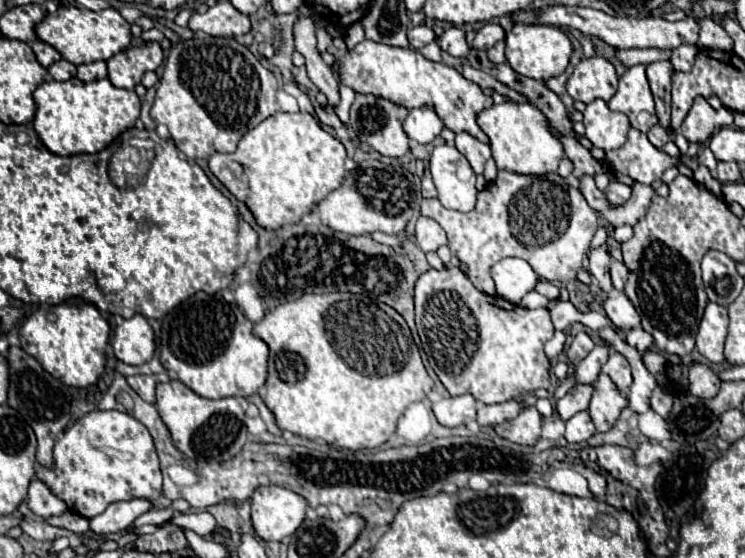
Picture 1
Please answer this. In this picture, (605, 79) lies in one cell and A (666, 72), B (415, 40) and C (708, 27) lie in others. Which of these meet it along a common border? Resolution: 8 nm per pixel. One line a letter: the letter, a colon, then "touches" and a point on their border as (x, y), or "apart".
A: apart
B: apart
C: apart

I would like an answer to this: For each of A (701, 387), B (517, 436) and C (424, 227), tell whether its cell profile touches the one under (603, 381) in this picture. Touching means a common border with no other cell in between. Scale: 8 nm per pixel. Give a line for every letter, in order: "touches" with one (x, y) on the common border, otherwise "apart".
A: apart
B: apart
C: apart

